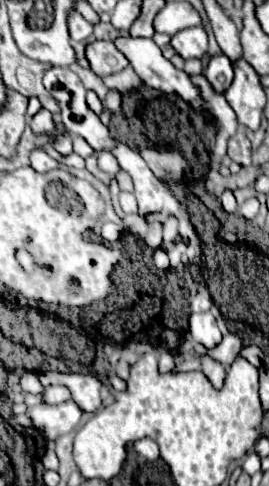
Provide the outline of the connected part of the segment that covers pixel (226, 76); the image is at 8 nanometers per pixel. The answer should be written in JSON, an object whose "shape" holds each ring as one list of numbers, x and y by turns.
{"shape":[[220,53,208,59,204,75,218,93,224,93,224,87,228,87,228,83,232,83,234,79,234,69,232,69,232,63,228,63,228,57]]}

